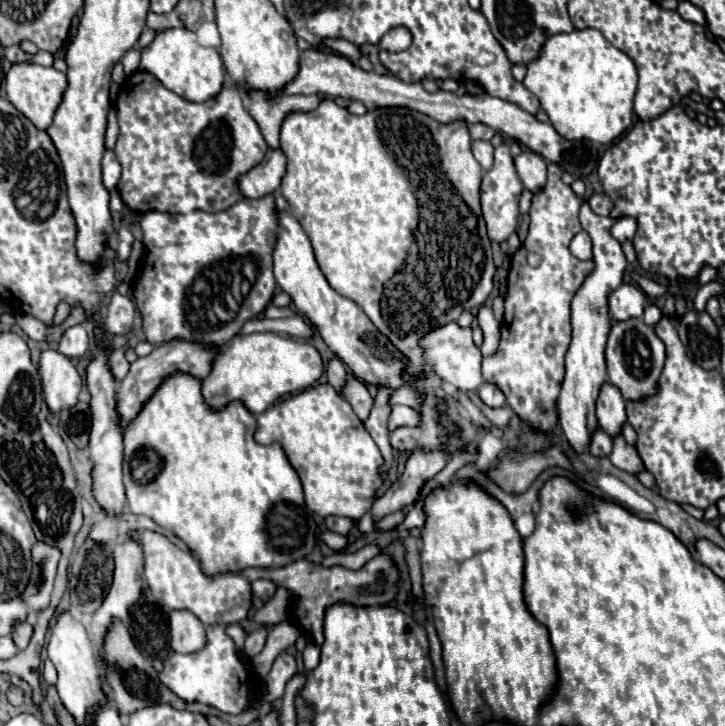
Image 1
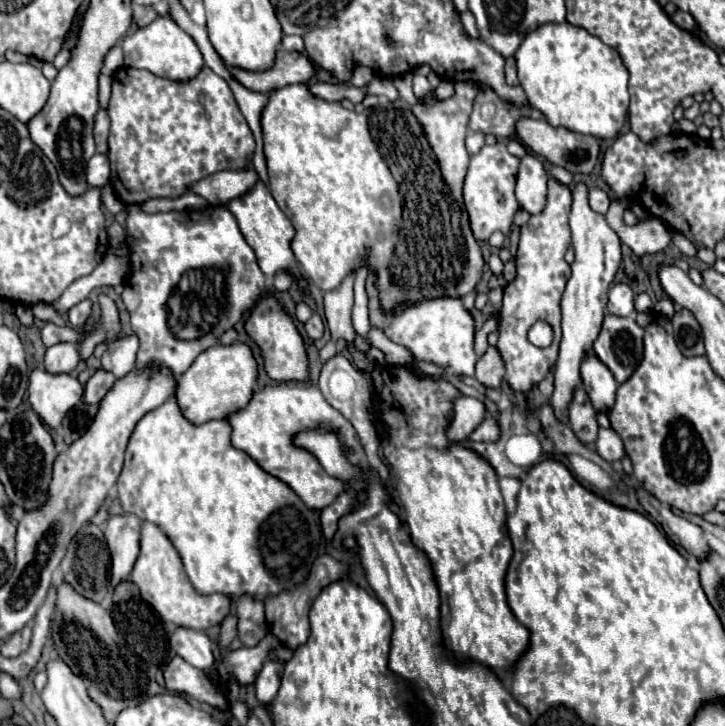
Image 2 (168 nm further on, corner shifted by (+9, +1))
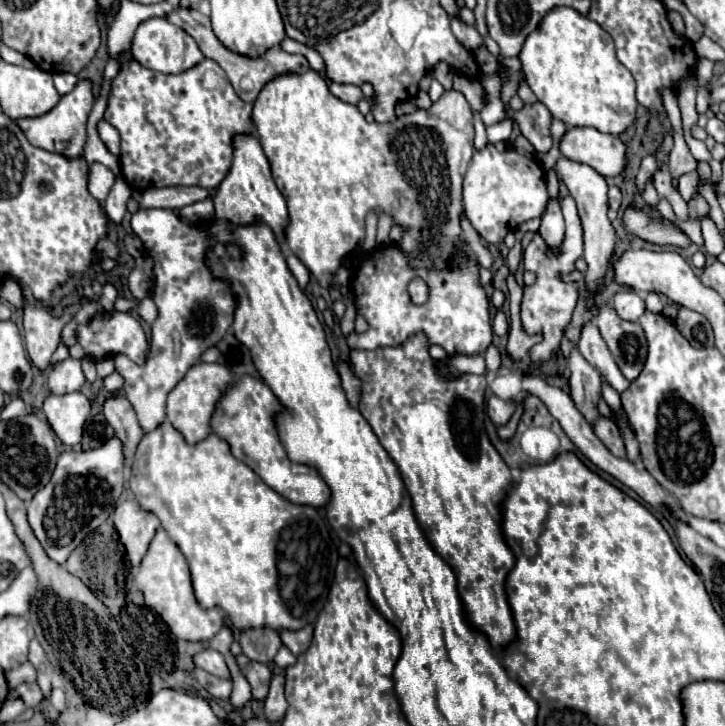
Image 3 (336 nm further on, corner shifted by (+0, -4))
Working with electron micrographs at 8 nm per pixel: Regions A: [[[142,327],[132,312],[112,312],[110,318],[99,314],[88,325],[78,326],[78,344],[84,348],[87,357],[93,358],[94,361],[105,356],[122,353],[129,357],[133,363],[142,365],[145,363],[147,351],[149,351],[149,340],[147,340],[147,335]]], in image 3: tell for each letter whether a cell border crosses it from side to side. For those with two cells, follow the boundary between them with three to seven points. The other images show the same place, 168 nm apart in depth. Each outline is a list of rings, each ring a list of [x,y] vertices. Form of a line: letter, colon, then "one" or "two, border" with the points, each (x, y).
A: one

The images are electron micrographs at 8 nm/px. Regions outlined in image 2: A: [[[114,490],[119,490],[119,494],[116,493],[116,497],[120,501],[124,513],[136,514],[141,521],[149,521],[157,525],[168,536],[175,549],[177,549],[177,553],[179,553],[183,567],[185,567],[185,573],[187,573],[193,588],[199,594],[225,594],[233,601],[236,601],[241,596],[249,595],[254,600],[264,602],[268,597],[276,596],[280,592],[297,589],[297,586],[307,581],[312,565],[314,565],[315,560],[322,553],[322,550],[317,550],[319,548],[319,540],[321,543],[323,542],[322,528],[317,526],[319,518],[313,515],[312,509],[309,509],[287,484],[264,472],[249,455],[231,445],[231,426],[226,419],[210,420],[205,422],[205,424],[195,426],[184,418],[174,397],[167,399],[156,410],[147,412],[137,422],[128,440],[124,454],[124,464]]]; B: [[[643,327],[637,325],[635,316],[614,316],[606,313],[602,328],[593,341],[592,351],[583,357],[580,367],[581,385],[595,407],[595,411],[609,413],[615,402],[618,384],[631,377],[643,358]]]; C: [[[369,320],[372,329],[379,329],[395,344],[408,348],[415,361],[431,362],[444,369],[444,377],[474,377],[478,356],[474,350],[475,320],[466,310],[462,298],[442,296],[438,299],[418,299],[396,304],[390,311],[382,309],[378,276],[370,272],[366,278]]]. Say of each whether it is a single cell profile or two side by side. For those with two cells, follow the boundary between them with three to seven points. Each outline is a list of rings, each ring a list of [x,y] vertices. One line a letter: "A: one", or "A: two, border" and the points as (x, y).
A: one
B: two, border (593, 350), (595, 356), (618, 383)
C: one

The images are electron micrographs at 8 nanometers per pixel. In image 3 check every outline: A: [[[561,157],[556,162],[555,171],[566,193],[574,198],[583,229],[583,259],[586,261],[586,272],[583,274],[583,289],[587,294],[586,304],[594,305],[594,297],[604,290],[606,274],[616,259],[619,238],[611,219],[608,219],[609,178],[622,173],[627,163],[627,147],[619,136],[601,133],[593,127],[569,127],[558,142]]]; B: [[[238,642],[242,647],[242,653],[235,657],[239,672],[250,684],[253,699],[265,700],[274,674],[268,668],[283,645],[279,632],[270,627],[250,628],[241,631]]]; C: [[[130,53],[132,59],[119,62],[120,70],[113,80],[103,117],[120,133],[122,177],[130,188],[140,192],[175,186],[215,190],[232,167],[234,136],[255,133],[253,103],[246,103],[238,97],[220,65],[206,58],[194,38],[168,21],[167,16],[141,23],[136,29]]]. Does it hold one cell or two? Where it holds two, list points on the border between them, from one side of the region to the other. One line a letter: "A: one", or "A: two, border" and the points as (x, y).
A: two, border (561, 156), (588, 164), (607, 179)
B: two, border (242, 653), (254, 660), (269, 664)
C: two, border (132, 58), (147, 68), (165, 73), (182, 72), (207, 58)

